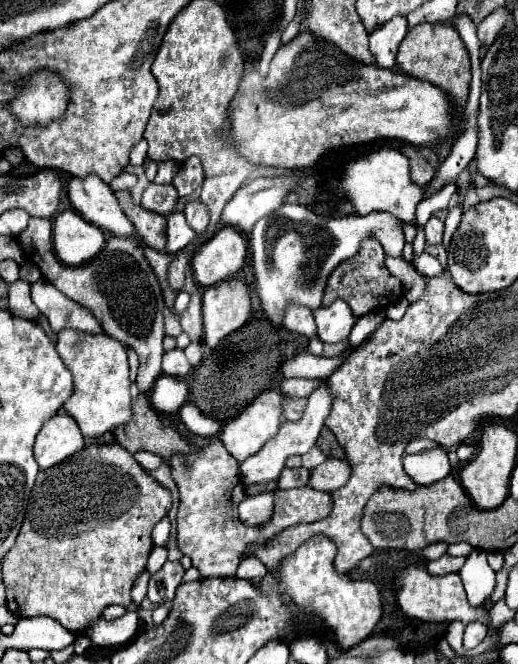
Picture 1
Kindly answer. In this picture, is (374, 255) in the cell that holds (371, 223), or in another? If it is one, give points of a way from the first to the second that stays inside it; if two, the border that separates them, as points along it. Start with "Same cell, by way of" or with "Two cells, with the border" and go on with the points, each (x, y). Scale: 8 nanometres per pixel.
Two cells, with the border (322, 307), (322, 300), (330, 274), (344, 260), (349, 260), (356, 256), (365, 239), (373, 238), (378, 240), (387, 256)

